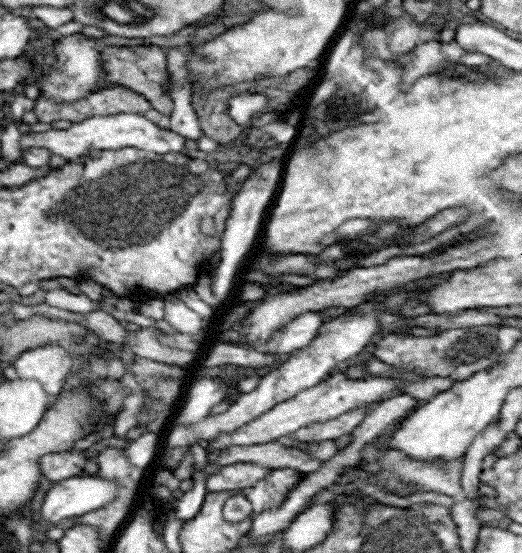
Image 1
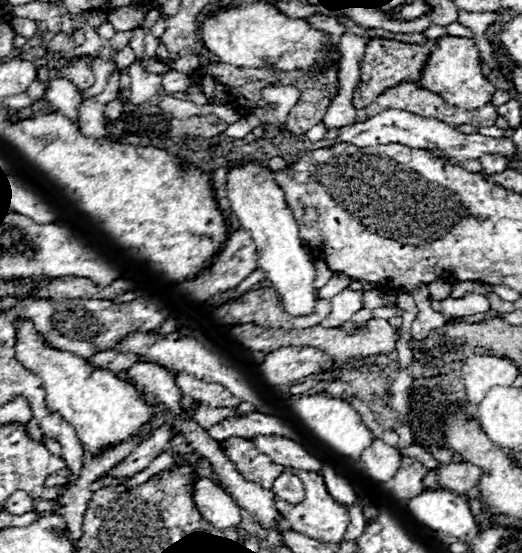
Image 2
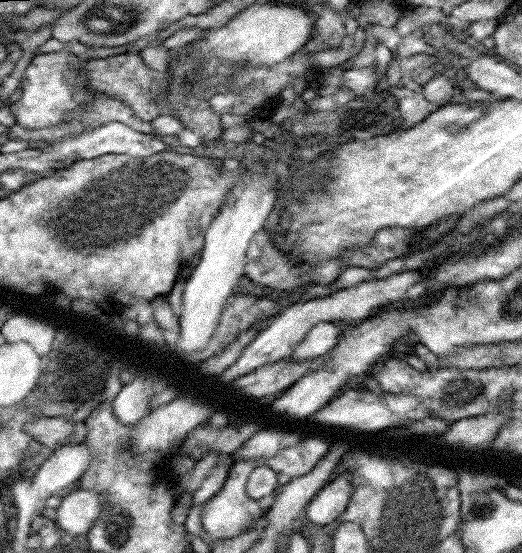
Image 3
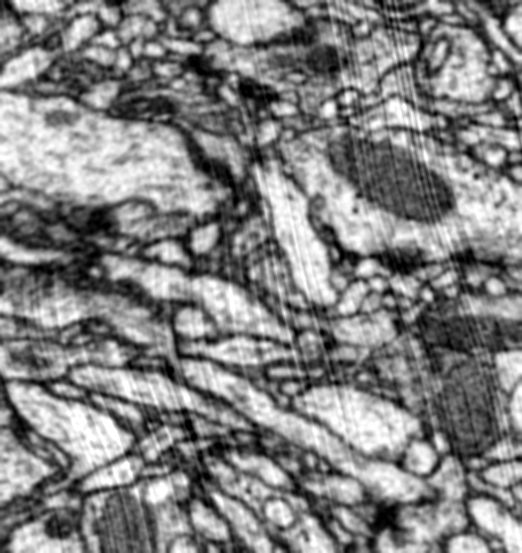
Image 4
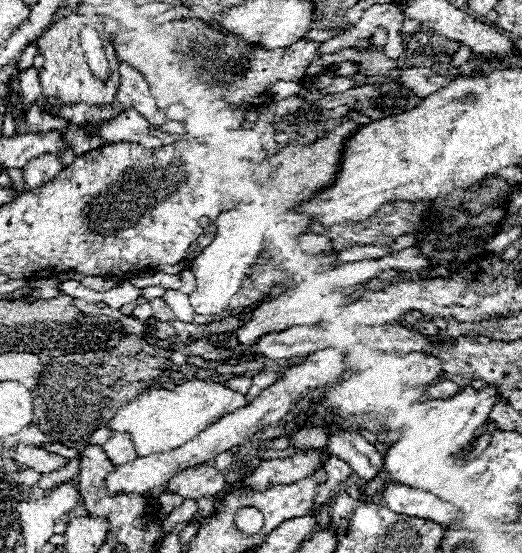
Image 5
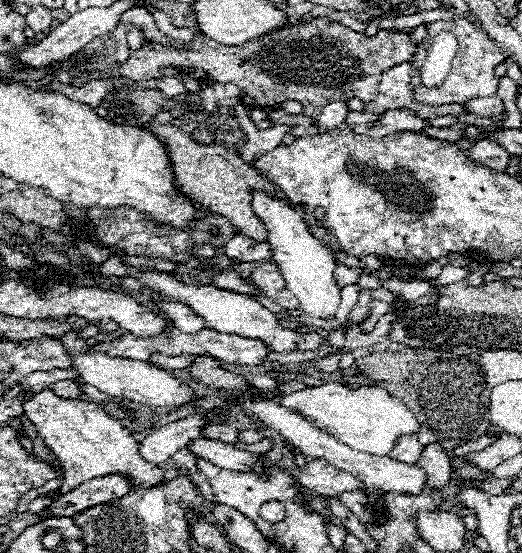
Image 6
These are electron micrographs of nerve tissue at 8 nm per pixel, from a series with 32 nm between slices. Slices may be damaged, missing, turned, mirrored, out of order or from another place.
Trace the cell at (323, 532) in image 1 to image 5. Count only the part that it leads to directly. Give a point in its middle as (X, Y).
(320, 548)

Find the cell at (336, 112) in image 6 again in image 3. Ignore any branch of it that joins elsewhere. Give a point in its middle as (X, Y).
(187, 139)

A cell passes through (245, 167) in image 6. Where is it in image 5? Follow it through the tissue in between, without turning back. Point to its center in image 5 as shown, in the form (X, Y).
(296, 174)

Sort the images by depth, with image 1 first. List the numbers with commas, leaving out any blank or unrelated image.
1, 2, 3, 4, 5, 6

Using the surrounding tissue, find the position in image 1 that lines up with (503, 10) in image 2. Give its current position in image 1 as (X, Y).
(28, 5)

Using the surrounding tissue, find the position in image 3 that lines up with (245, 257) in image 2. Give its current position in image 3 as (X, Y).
(253, 258)

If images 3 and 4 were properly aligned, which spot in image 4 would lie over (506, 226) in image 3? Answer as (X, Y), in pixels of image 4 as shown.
(10, 217)

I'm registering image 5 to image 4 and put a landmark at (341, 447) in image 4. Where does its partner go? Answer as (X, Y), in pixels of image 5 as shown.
(195, 441)

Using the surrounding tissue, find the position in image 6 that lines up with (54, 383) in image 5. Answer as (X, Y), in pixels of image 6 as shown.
(465, 381)

